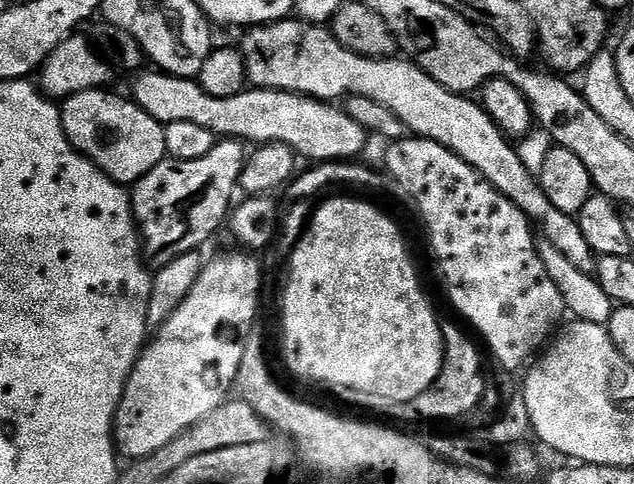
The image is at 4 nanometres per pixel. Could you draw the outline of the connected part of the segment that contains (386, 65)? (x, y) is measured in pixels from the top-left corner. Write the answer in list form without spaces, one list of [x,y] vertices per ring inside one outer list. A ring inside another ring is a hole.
[[[292,21],[269,22],[267,26],[253,26],[245,33],[248,35],[238,43],[238,49],[244,58],[244,67],[248,73],[248,82],[253,87],[261,90],[285,90],[291,94],[304,94],[307,98],[321,100],[343,100],[349,96],[355,96],[382,104],[382,108],[390,108],[390,112],[398,116],[405,131],[411,132],[417,138],[428,138],[431,142],[442,144],[442,148],[457,154],[463,162],[474,167],[495,190],[505,194],[527,216],[529,223],[534,224],[539,233],[541,230],[542,238],[554,244],[554,247],[558,248],[566,259],[578,268],[578,271],[595,275],[598,256],[590,248],[590,244],[586,244],[586,236],[582,236],[582,228],[576,223],[575,217],[566,212],[558,212],[558,208],[550,204],[550,196],[546,196],[546,192],[540,187],[537,175],[531,174],[525,164],[522,164],[517,147],[498,129],[479,101],[463,94],[453,94],[411,60],[401,60],[396,56],[363,58],[346,49],[332,35],[331,29],[320,24]]]

